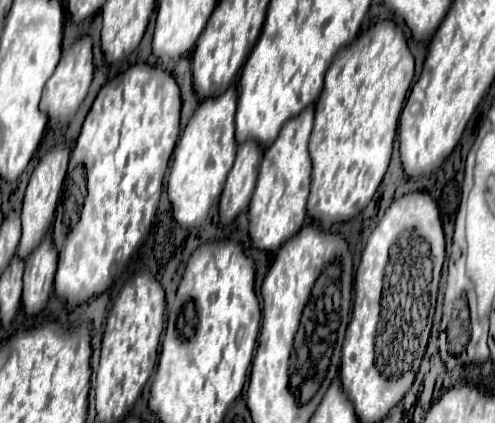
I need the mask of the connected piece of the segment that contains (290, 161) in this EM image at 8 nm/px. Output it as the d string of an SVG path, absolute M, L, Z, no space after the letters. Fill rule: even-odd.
M313 105L305 107L297 117L293 117L293 121L281 129L273 145L263 153L257 187L249 203L249 237L261 251L275 253L289 237L293 237L293 233L297 233L297 229L301 229L305 221L305 203L311 179L311 161L307 153L311 127Z

